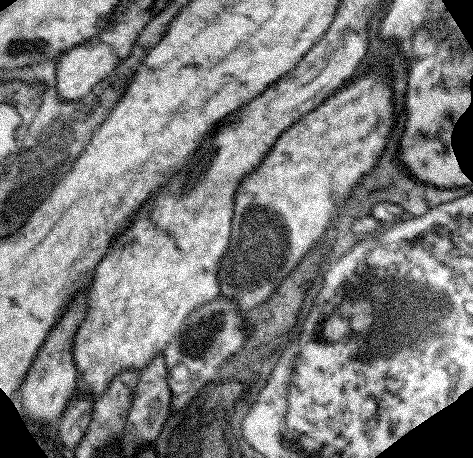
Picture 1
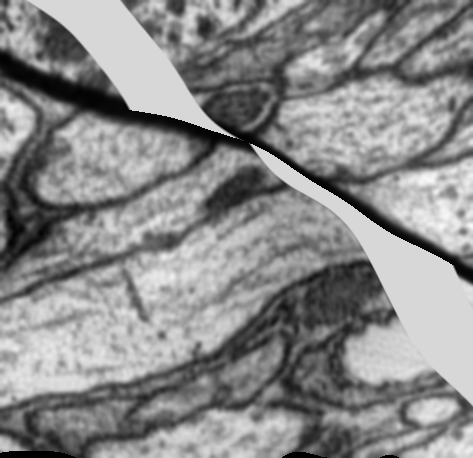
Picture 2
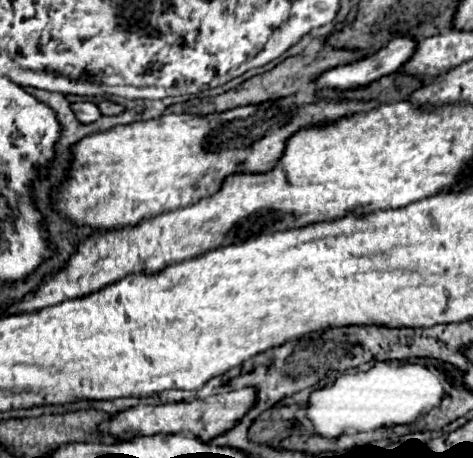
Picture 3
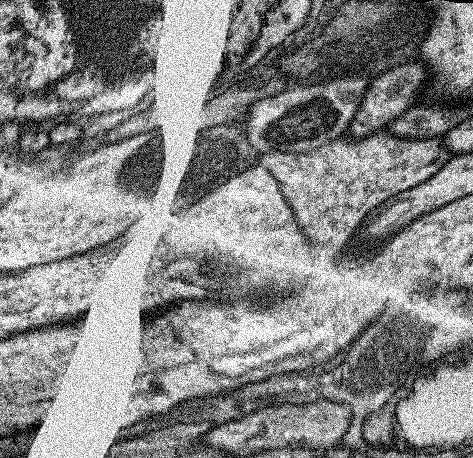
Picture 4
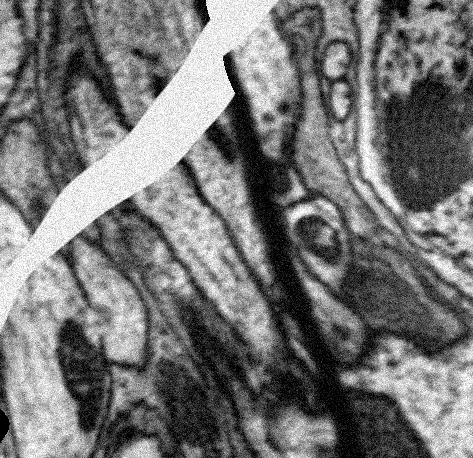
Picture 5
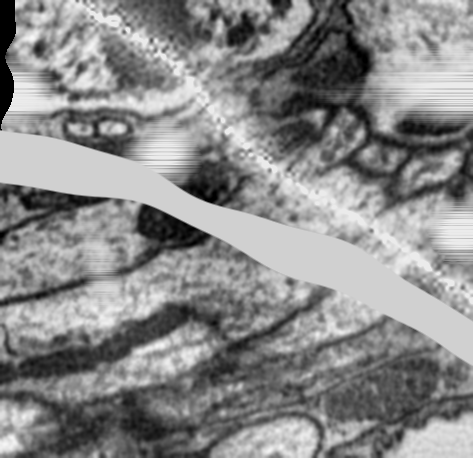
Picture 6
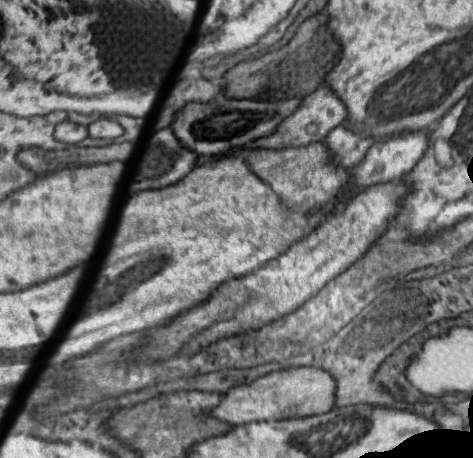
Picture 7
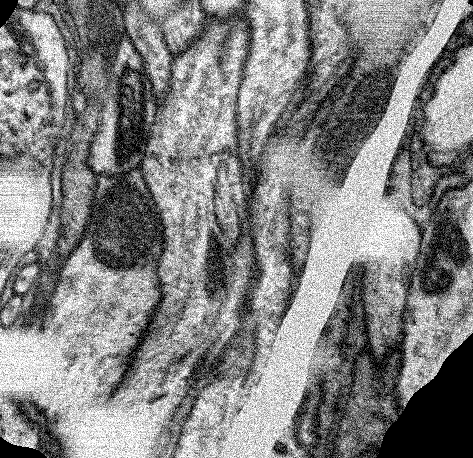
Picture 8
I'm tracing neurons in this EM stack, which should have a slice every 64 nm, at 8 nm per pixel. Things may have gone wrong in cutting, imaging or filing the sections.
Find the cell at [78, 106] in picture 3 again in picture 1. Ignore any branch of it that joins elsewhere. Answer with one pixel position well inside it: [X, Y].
[385, 211]

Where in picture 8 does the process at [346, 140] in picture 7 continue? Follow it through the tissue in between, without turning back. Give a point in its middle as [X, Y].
[183, 27]

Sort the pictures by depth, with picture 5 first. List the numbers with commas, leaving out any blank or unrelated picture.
5, 7, 6, 8, 4, 1, 2, 3

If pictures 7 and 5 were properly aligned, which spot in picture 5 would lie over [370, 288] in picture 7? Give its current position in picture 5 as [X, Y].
[219, 383]

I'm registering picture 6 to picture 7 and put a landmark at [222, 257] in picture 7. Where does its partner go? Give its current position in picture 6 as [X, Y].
[220, 320]

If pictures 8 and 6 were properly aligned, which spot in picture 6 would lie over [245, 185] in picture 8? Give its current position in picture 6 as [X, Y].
[277, 336]

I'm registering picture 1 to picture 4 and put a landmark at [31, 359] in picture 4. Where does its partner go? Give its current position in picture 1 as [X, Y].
[308, 3]

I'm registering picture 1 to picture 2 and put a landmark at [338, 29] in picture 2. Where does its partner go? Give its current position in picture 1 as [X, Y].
[196, 402]

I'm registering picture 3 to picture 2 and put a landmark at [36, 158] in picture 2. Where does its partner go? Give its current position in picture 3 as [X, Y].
[41, 170]

